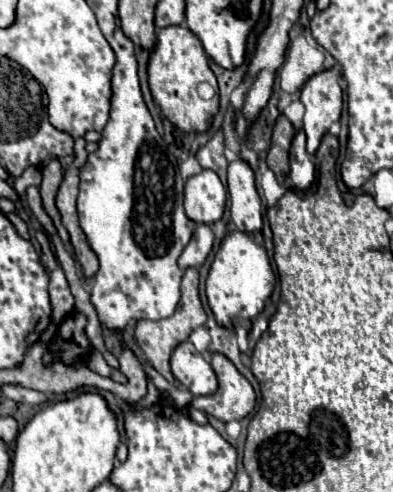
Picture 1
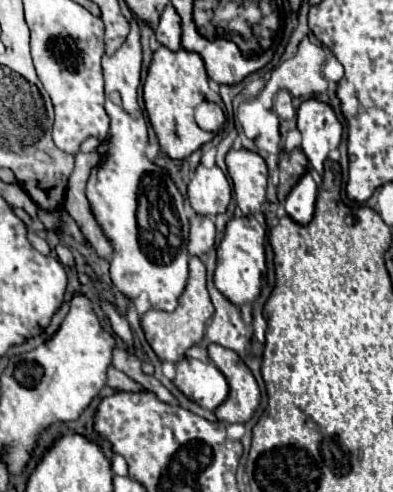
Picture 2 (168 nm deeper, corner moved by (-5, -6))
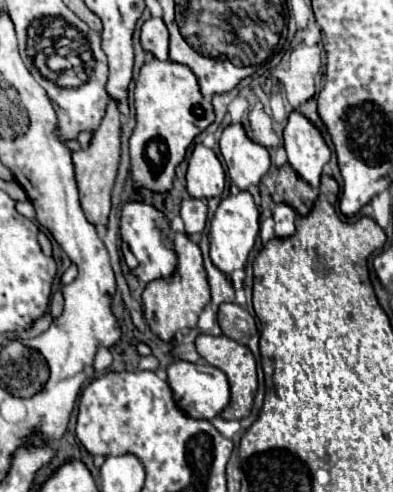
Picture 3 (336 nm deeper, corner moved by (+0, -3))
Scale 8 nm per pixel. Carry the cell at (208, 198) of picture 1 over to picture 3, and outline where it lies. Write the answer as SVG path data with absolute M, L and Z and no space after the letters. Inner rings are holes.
M201 143L195 145L189 169L187 169L187 191L195 199L211 199L219 197L225 189L225 171L217 159L217 155L203 147Z

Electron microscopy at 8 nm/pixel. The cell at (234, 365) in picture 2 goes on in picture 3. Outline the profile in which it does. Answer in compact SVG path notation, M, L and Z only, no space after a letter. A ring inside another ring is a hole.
M199 335L197 341L197 351L199 355L209 363L215 365L217 369L221 369L227 379L229 379L229 387L231 387L231 401L229 405L223 409L221 417L223 419L243 419L249 415L251 405L253 405L253 397L257 391L257 367L255 367L255 357L249 351L249 347L239 345L237 341L221 335L221 337L213 337L213 335Z

